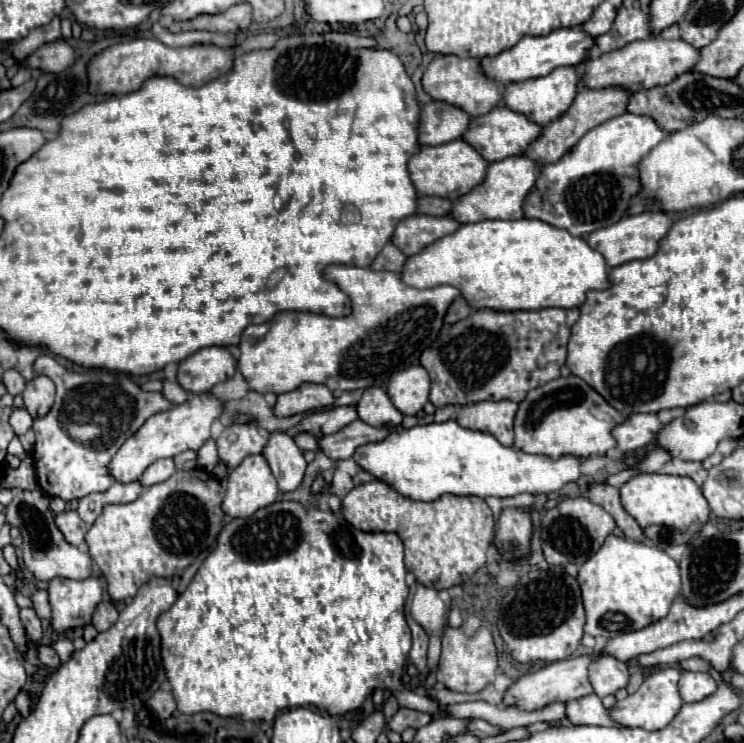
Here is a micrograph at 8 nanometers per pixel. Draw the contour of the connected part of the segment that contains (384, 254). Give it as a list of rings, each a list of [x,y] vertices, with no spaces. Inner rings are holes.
[[[385,244],[385,248],[379,252],[375,262],[371,264],[373,270],[391,270],[391,272],[401,272],[403,264],[407,262],[409,256],[405,256],[395,244]]]

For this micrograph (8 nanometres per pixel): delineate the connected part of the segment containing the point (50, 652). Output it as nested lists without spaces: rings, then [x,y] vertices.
[[[39,646],[39,660],[41,660],[47,668],[51,668],[51,670],[55,670],[57,666],[61,666],[59,656],[55,654],[55,650],[53,650],[51,646]]]

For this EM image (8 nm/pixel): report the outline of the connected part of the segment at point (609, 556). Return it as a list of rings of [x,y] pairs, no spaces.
[[[609,536],[605,544],[581,568],[577,582],[585,606],[585,632],[591,636],[613,638],[635,632],[667,616],[671,602],[681,592],[679,564],[665,552],[664,544],[649,539],[636,542]]]

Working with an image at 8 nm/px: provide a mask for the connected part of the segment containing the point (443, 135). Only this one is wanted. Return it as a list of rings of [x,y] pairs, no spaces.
[[[433,100],[423,106],[419,142],[427,146],[439,146],[461,138],[471,124],[471,116],[459,106]]]

